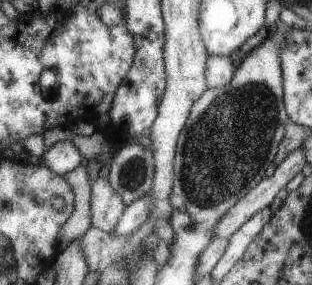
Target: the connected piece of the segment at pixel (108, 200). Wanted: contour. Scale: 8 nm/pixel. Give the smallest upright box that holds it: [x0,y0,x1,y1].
[90,177,127,234]

